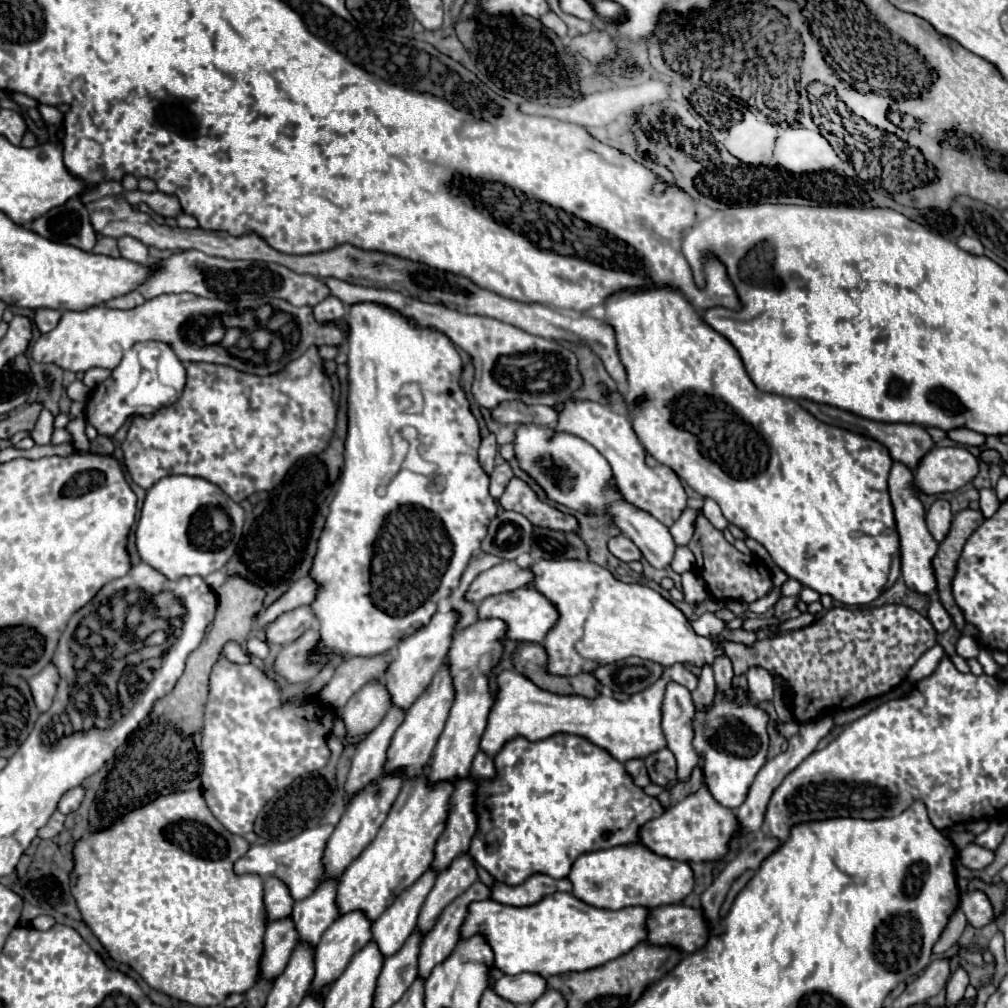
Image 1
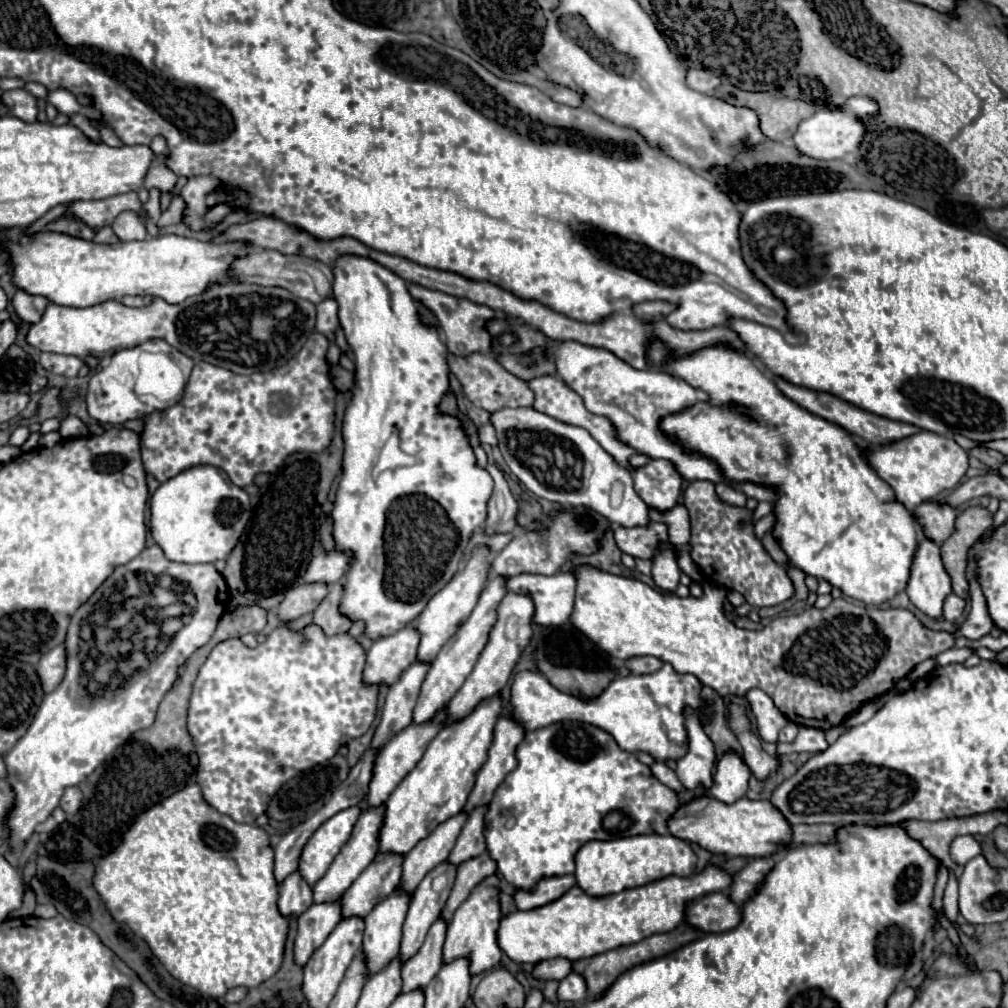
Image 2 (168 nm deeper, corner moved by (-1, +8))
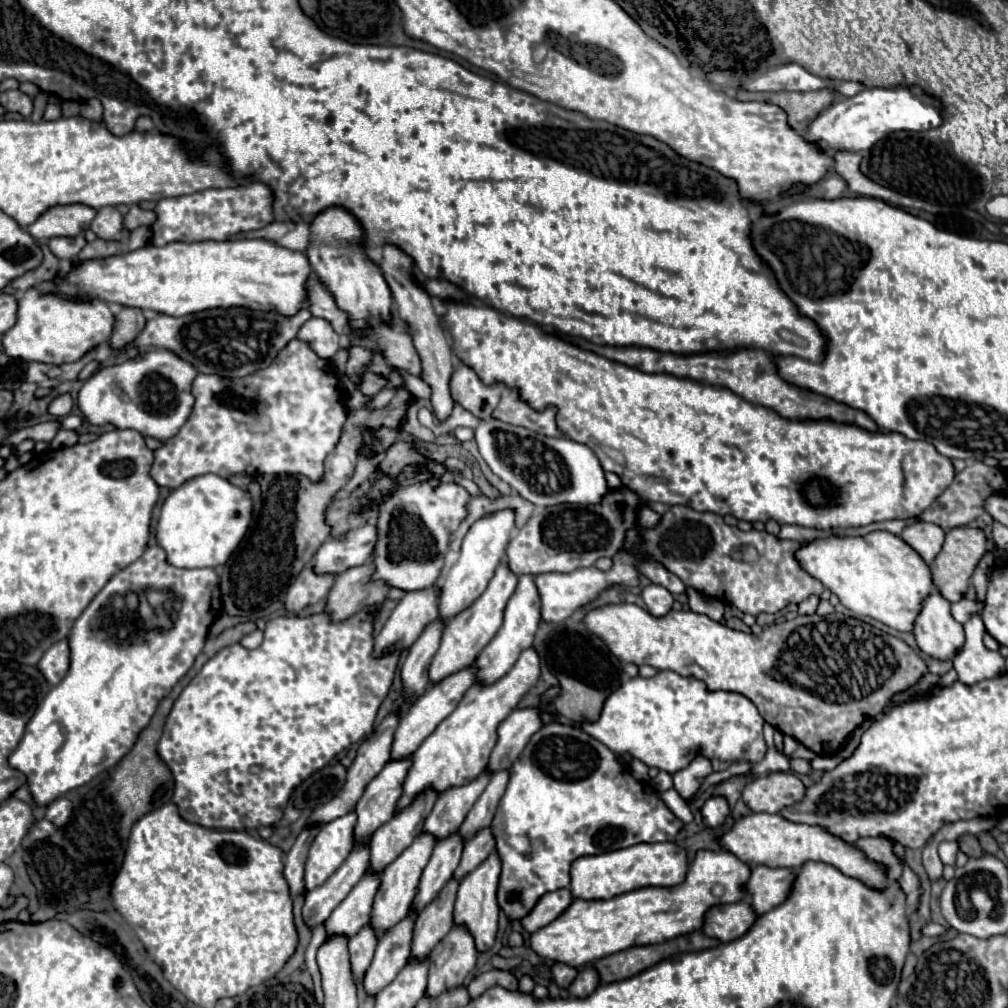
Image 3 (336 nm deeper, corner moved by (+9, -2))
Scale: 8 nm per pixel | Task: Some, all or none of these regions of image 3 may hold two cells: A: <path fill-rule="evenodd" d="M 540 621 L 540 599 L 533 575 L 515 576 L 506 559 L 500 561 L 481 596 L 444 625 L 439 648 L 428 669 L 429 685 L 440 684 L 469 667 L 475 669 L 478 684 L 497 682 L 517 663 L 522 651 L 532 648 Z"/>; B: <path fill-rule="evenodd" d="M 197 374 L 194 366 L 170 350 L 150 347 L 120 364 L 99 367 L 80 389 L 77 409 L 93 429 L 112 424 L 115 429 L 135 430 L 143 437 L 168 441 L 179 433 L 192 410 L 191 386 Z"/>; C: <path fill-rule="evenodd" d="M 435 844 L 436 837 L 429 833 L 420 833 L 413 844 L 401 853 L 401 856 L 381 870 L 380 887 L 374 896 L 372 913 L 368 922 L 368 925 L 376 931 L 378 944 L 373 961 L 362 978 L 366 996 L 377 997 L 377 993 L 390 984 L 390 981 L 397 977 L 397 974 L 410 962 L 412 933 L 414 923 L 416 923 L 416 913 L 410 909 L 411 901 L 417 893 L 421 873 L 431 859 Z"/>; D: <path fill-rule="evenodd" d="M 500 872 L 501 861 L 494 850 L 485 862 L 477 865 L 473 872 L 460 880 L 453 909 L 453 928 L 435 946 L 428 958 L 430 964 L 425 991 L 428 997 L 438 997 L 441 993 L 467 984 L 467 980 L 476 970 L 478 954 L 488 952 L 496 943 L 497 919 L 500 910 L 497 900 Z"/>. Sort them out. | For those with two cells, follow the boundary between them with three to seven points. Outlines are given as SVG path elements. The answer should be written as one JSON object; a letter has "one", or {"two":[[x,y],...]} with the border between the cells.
{"A":{"two":[[518,576],[515,589],[504,605],[498,630],[480,650],[472,666]]},"B":"one","C":{"two":[[411,911],[393,924],[378,939]]},"D":{"two":[[454,925],[461,924],[471,934],[478,953]]}}

